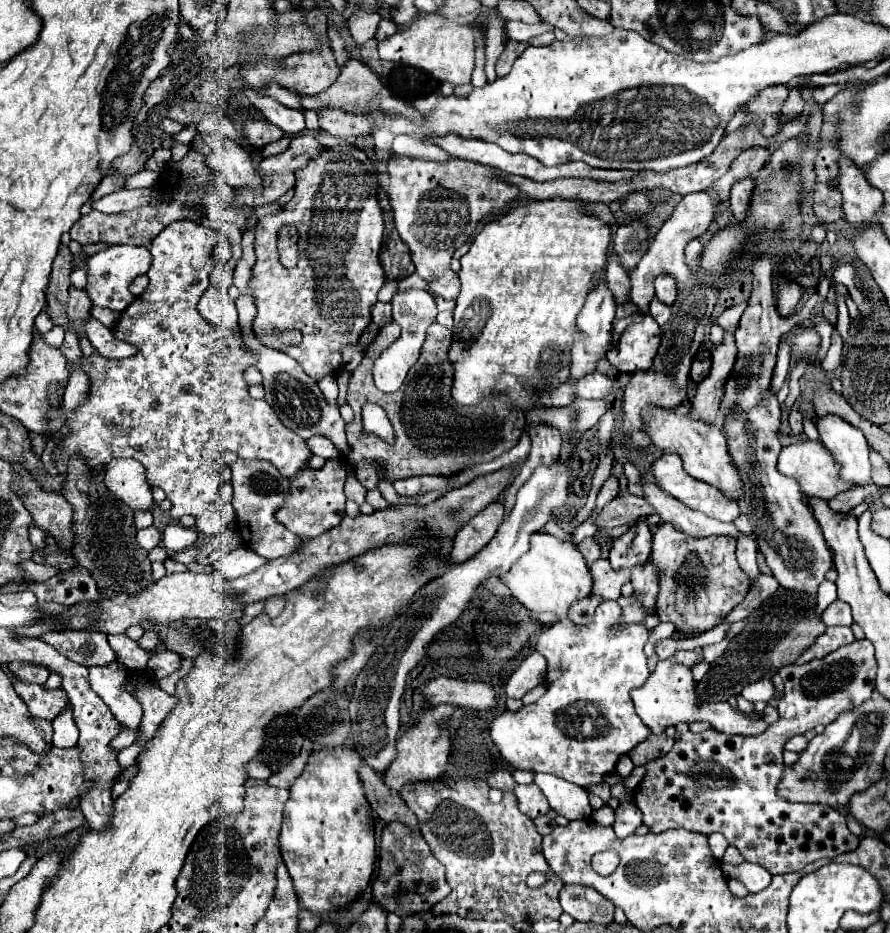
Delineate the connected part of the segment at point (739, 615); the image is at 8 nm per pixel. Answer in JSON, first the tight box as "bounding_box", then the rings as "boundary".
{"bounding_box":[724,576,778,622],"boundary":[[[760,576],[752,582],[752,590],[746,594],[746,598],[724,618],[726,622],[738,622],[744,620],[756,606],[760,606],[760,602],[764,602],[764,598],[770,598],[774,592],[778,590],[778,582],[774,576]]]}

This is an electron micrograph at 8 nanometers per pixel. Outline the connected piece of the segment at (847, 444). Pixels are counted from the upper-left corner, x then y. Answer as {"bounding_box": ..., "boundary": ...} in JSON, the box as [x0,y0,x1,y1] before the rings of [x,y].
{"bounding_box":[816,414,872,486],"boundary":[[[836,414],[818,416],[816,428],[820,432],[820,442],[842,464],[840,478],[852,482],[854,486],[870,484],[872,466],[870,466],[868,442],[866,442],[864,434]]]}

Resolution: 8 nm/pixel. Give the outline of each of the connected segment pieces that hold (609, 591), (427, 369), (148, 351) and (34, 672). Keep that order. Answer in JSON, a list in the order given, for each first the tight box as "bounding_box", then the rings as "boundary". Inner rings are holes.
[{"bounding_box":[590,558,630,600],"boundary":[[[598,558],[590,566],[590,572],[592,572],[592,578],[596,582],[594,594],[602,596],[604,600],[618,600],[622,584],[630,580],[630,570],[628,568],[614,570],[606,558]]]},{"bounding_box":[346,322,526,490],"boundary":[[[390,322],[380,328],[378,336],[374,342],[366,348],[366,356],[362,364],[352,372],[350,382],[348,382],[348,404],[354,410],[354,420],[346,424],[346,436],[352,446],[352,452],[346,456],[350,462],[356,464],[356,478],[358,482],[372,490],[378,486],[378,474],[374,468],[374,460],[386,464],[386,478],[390,482],[398,478],[410,478],[410,476],[424,476],[424,474],[434,474],[434,476],[452,476],[458,474],[460,470],[490,462],[496,456],[508,452],[512,446],[518,444],[526,420],[524,420],[524,410],[512,404],[510,398],[504,394],[494,396],[494,398],[482,398],[478,404],[460,404],[450,396],[450,386],[452,386],[452,376],[454,376],[454,366],[448,360],[448,350],[452,344],[452,330],[440,326],[440,324],[430,324],[426,330],[426,340],[420,350],[418,362],[410,368],[404,384],[400,390],[392,394],[384,394],[374,386],[372,380],[372,364],[376,356],[386,350],[396,338],[400,336],[400,326],[396,322]],[[366,402],[380,404],[396,432],[396,446],[388,446],[384,440],[380,440],[376,434],[366,434],[362,428],[362,406]]]},{"bounding_box":[48,220,312,536],"boundary":[[[180,220],[166,226],[150,244],[152,268],[148,272],[150,284],[148,288],[134,298],[134,302],[120,314],[120,320],[112,328],[116,340],[130,342],[140,348],[134,358],[128,360],[112,360],[104,358],[98,352],[92,356],[82,356],[84,372],[92,382],[92,390],[88,398],[74,408],[72,412],[64,410],[64,386],[52,382],[48,388],[48,402],[52,410],[48,412],[48,434],[50,438],[60,438],[62,446],[52,452],[54,460],[68,460],[72,456],[80,456],[86,460],[88,472],[96,476],[102,466],[106,466],[112,458],[134,458],[146,468],[146,482],[150,488],[162,488],[166,498],[172,502],[170,516],[178,520],[184,514],[196,518],[196,526],[206,536],[214,536],[222,532],[226,526],[216,526],[214,502],[218,498],[220,472],[216,472],[216,454],[236,452],[240,458],[250,460],[268,460],[286,478],[298,474],[312,452],[306,442],[292,434],[272,412],[272,407],[265,399],[254,399],[248,394],[248,382],[244,380],[244,372],[250,368],[250,350],[244,342],[240,328],[226,330],[214,328],[204,318],[200,318],[196,304],[204,290],[208,288],[208,276],[214,268],[210,252],[214,244],[220,240],[220,234],[192,220]],[[62,426],[70,428],[70,434],[58,436]]]},{"bounding_box":[8,662,50,684],"boundary":[[[10,662],[8,664],[10,670],[14,670],[16,678],[24,680],[24,682],[38,682],[38,684],[44,684],[50,676],[50,670],[44,668],[44,666],[38,666],[38,664],[32,664],[32,662]]]}]

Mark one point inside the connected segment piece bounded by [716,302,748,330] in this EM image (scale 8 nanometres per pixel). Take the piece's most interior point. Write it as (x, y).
(729, 318)

